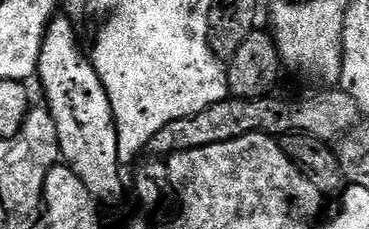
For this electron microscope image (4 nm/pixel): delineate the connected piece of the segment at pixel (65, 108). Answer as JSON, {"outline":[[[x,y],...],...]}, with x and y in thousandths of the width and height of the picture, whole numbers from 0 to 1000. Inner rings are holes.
{"outline":[[[144,79],[108,214],[108,284],[103,345],[119,389],[125,476],[146,507],[146,541],[157,541],[157,629],[163,686],[209,760],[214,808],[238,834],[263,886],[285,882],[293,900],[314,900],[336,865],[336,777],[325,764],[331,712],[320,681],[320,576],[314,528],[304,507],[298,437],[266,314],[249,293],[241,240],[217,223],[217,183],[206,170],[206,114],[184,79]]]}

